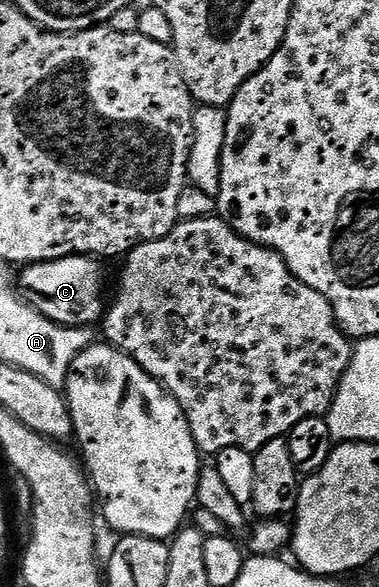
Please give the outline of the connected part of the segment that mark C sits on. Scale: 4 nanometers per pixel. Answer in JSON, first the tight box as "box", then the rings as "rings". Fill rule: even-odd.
{"box":[17,254,105,328],"rings":[[[81,254],[52,262],[35,262],[18,271],[17,286],[24,302],[56,324],[91,328],[105,314],[103,270],[99,266],[102,265],[96,259]]]}

